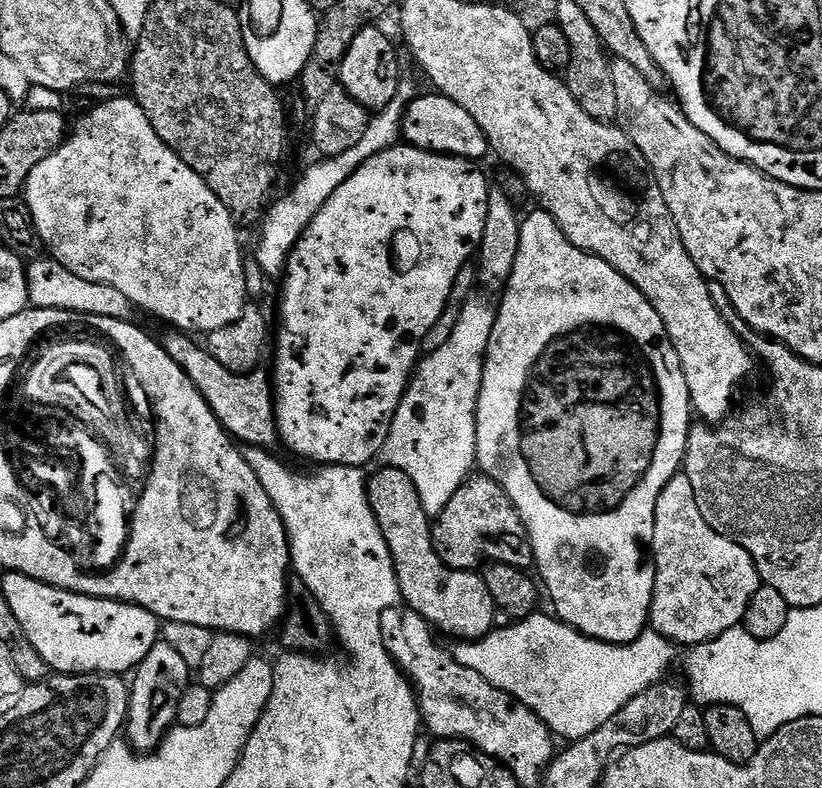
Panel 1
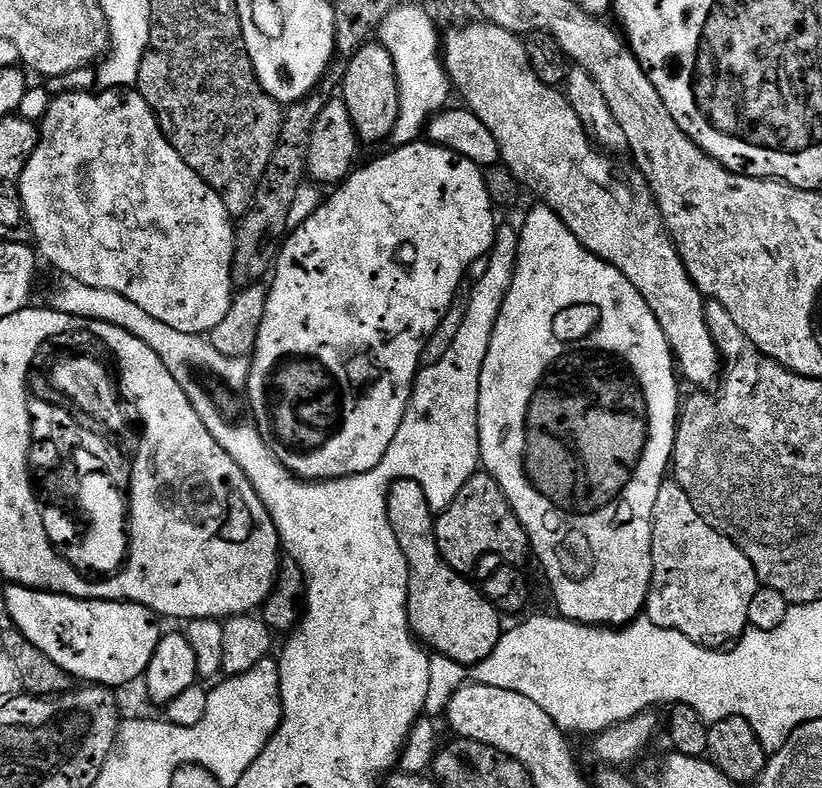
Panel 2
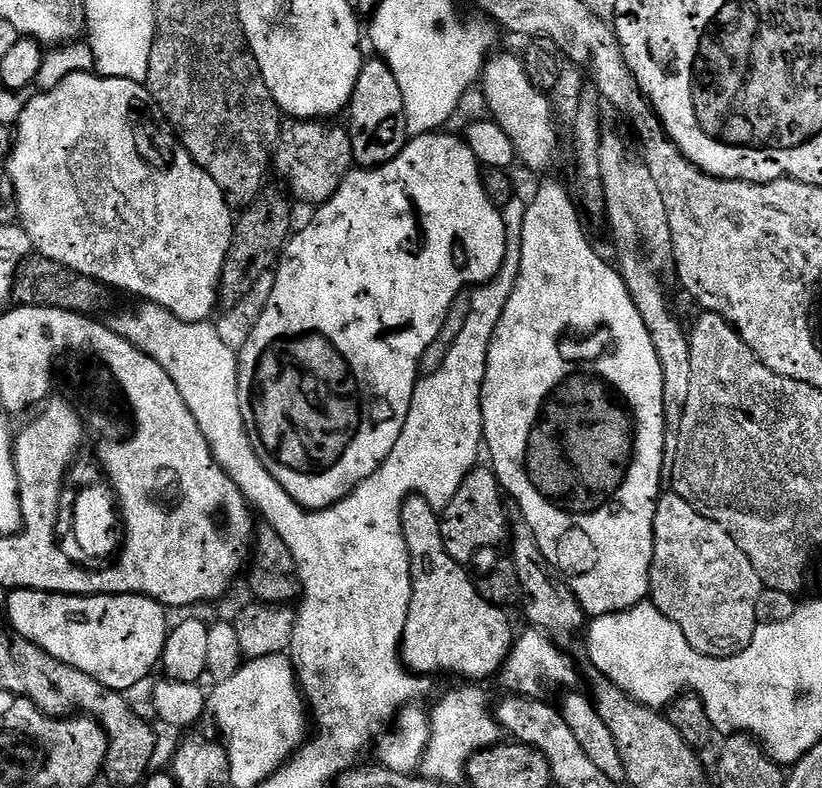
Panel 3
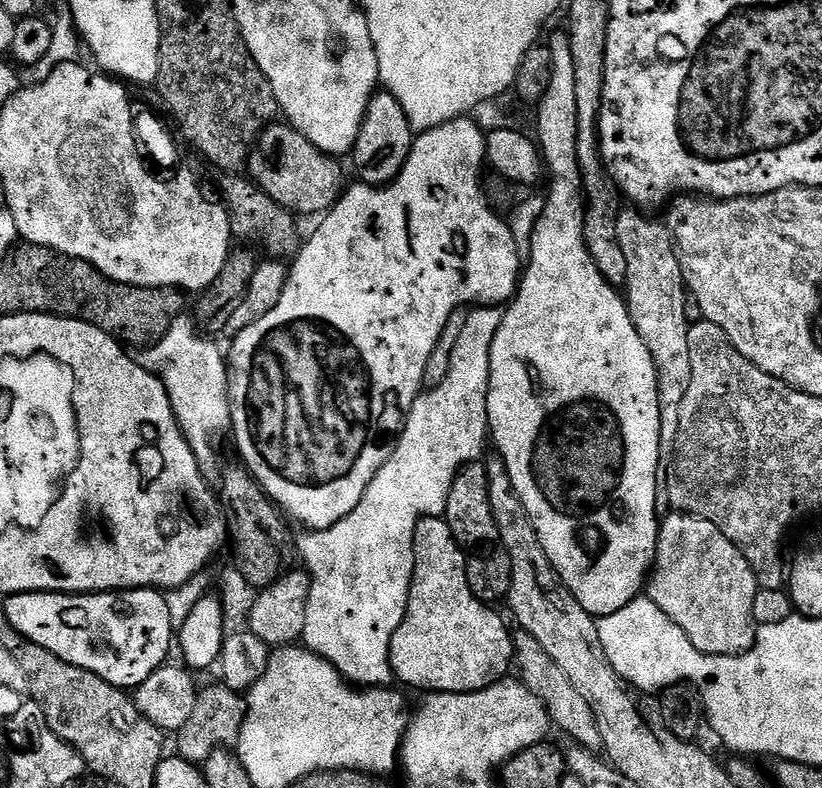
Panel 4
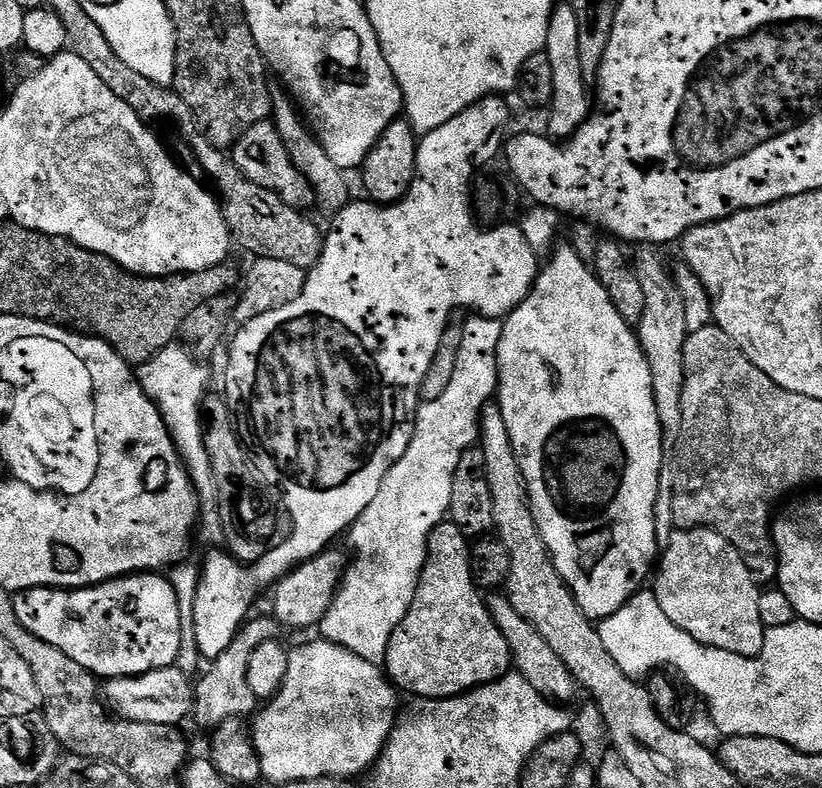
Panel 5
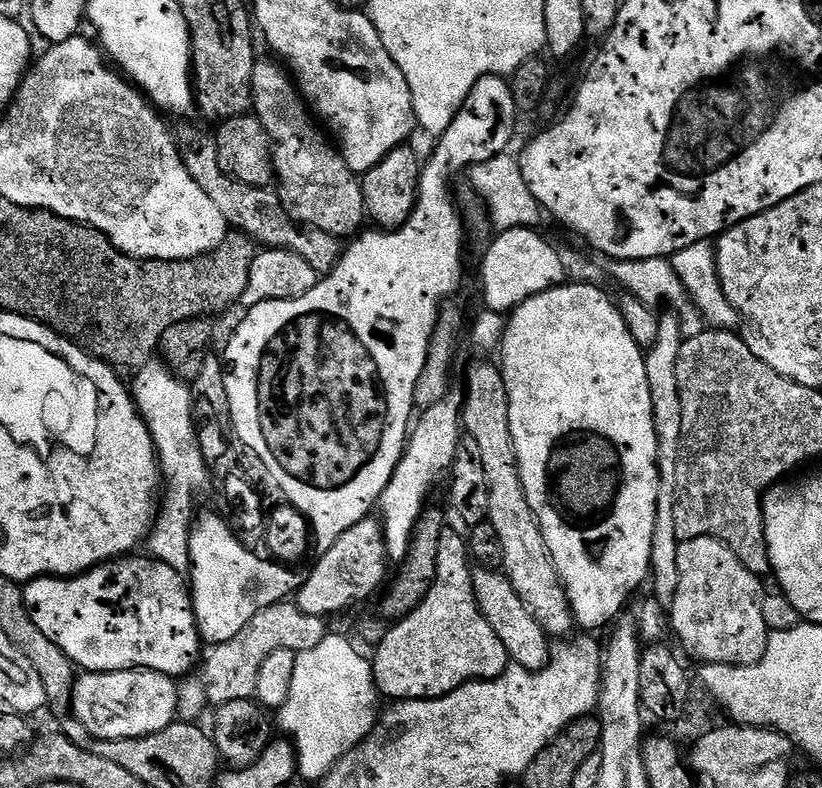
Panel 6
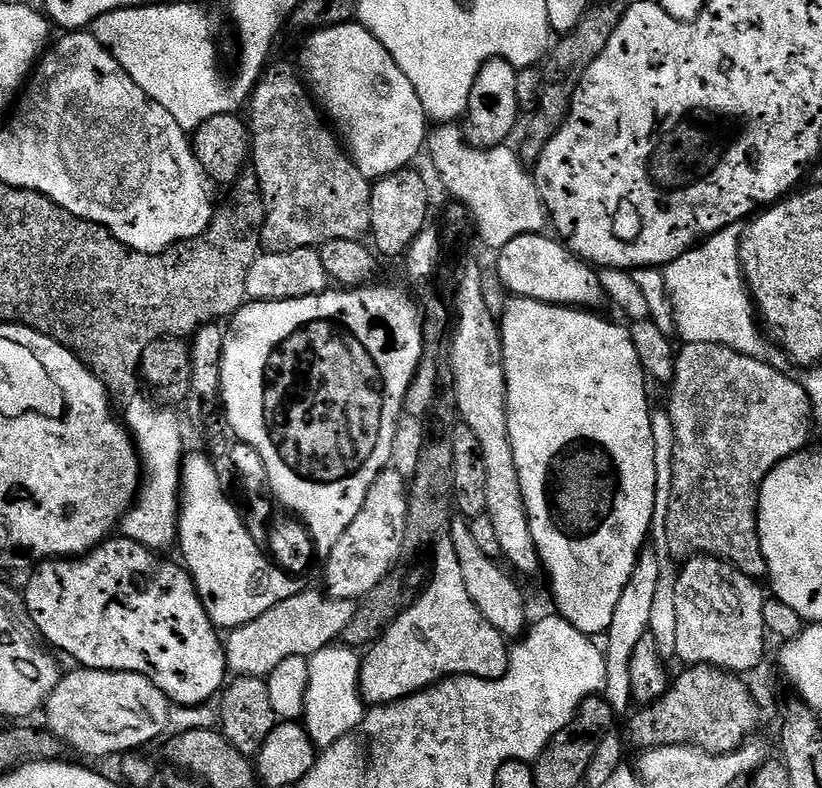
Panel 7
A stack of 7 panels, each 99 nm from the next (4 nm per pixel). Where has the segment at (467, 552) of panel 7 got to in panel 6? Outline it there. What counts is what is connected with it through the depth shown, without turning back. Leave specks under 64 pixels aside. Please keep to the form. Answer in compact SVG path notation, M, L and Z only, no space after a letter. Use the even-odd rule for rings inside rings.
M473 567L472 585L474 586L474 598L486 622L490 622L490 627L494 630L494 634L498 634L502 646L506 646L509 661L531 672L545 668L552 657L553 645L550 643L550 637L542 630L542 626L538 626L538 618L534 618L530 610L526 610L522 598L518 598L514 586L510 586L503 571Z

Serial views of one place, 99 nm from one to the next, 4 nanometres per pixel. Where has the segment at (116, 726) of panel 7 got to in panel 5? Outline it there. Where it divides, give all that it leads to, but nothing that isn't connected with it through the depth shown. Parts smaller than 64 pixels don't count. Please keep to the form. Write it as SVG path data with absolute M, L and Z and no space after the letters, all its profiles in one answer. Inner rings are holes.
M175 666L152 669L144 675L113 677L102 690L105 701L121 719L177 727L191 715L195 691L191 679Z

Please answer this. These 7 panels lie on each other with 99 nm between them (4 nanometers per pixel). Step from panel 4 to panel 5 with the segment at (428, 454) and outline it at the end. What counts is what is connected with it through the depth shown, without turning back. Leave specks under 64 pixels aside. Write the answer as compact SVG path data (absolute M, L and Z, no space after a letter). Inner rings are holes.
M479 314L469 315L468 321L463 321L464 337L460 343L458 350L458 362L454 362L454 378L450 382L450 386L446 386L446 394L442 394L442 398L434 398L433 400L425 400L416 410L416 428L412 431L410 438L410 446L406 450L406 454L402 454L402 458L398 458L398 462L386 474L386 478L382 482L382 486L378 486L378 495L374 497L374 502L370 502L370 506L366 506L366 510L362 510L362 514L356 519L356 523L352 525L347 533L346 540L352 543L352 548L356 551L356 557L351 557L350 563L346 568L346 575L343 577L342 583L339 585L338 591L333 595L330 610L326 610L323 620L318 625L318 632L323 639L330 641L331 644L337 644L350 650L354 654L358 654L360 658L366 659L371 664L377 666L383 665L388 649L390 638L393 636L394 630L397 629L402 622L402 618L406 618L408 608L414 602L416 591L418 590L418 582L420 575L424 569L424 564L428 560L428 539L430 534L439 524L445 523L446 517L449 515L448 507L450 506L450 494L452 493L452 483L454 482L454 470L458 466L458 458L462 458L464 451L473 447L480 439L480 415L485 406L497 395L500 386L500 371L498 370L498 346L502 342L502 330L504 329L504 320L494 316L482 316Z

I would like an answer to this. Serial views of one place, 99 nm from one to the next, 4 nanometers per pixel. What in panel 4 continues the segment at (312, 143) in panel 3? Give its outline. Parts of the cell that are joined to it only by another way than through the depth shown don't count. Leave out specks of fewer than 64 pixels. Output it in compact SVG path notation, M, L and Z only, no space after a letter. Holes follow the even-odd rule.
M273 122L265 128L260 139L256 141L256 147L252 149L252 155L248 157L246 165L250 173L252 183L258 185L261 190L278 206L282 206L288 212L297 217L316 216L328 211L340 198L340 193L346 187L344 172L340 169L341 161L334 156L327 156L318 146L314 146L304 135L287 122Z

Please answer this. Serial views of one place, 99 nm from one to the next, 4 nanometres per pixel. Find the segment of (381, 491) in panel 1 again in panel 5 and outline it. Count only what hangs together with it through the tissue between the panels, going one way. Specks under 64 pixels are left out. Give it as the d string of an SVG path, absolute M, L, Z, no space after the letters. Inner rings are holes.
M451 522L439 524L428 539L428 560L418 582L414 602L408 608L406 618L390 638L383 667L386 675L401 693L409 692L412 698L426 700L446 700L450 696L463 696L484 684L509 675L512 668L510 646L502 638L502 630L488 613L488 606L481 589L476 587L472 577L472 553L469 537L458 530Z

